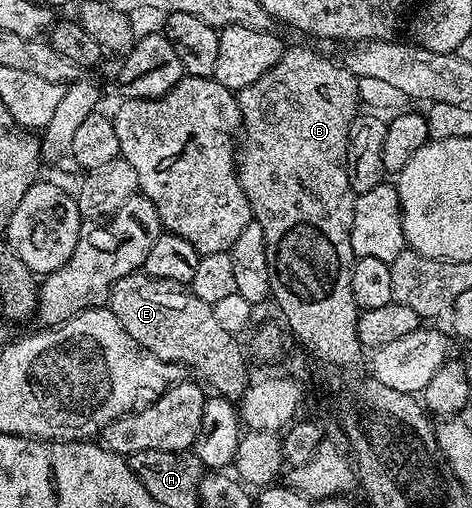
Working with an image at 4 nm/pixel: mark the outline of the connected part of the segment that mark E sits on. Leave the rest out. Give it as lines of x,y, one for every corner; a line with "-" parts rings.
138,270
115,281
108,294
107,308
120,321
125,332
128,332
129,336
132,336
133,340
141,344
151,355
157,356
162,362
171,362
183,368
186,366
191,368
215,388
214,391
222,398
234,402
242,398
249,385
249,377
247,378
247,368
239,348
239,340
222,328
221,324
218,324
212,305
201,300
182,283
150,277

